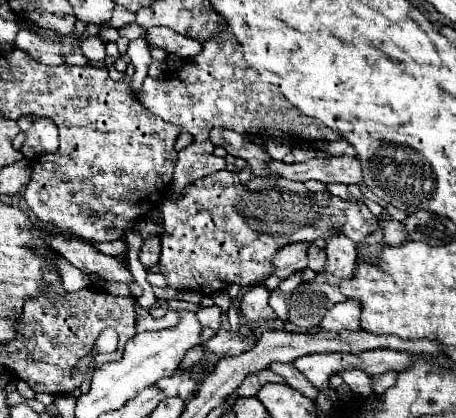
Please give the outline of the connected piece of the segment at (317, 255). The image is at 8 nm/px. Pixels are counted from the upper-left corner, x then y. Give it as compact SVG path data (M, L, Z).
M311 244L309 250L307 250L307 256L309 256L309 268L313 272L323 272L327 268L327 254L325 254L325 250L321 250L321 248Z

